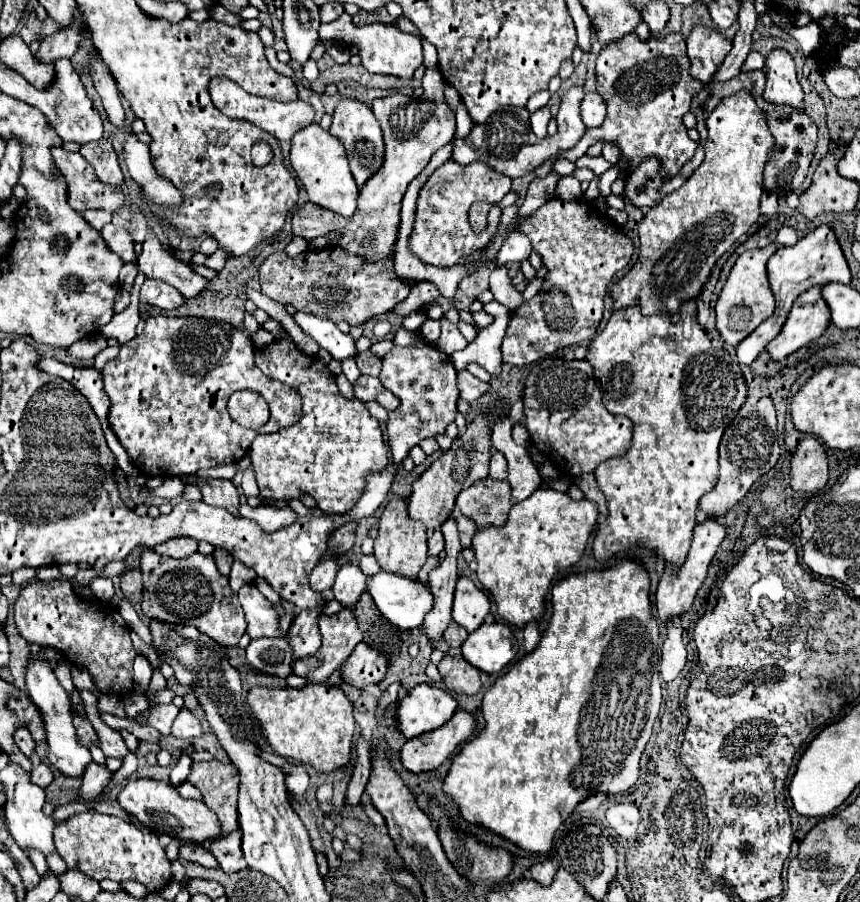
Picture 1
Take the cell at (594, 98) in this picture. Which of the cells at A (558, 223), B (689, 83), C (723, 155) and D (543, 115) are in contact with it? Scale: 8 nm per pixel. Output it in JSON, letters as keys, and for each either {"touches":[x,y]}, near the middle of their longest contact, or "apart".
{"A":"apart","B":{"touches":[605,109]},"C":"apart","D":"apart"}

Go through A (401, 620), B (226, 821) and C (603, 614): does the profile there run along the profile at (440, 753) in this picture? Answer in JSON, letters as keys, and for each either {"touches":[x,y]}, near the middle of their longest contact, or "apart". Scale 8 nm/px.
{"A":"apart","B":"apart","C":{"touches":[469,739]}}

